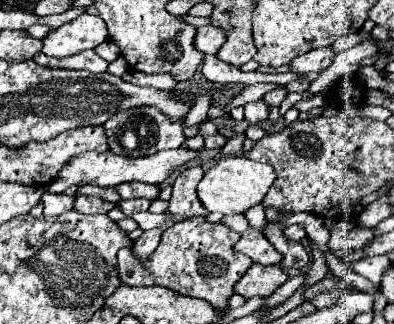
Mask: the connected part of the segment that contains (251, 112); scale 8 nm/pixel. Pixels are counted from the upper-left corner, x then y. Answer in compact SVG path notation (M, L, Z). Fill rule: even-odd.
M257 100L257 102L249 102L243 106L245 108L245 120L249 124L261 124L267 120L267 114L269 114L269 108L263 100Z

